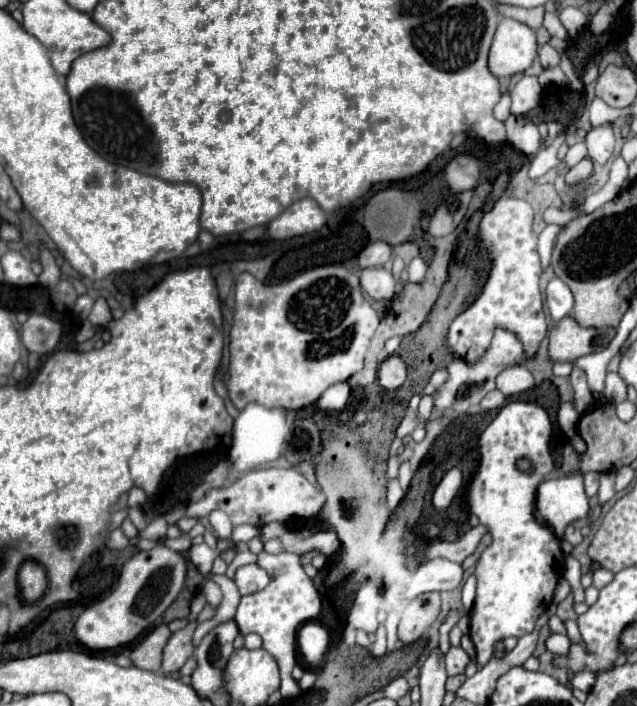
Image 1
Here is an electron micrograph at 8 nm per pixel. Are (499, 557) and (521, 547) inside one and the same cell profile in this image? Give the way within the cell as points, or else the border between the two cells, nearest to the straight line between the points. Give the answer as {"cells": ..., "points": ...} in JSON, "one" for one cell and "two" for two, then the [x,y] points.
{"cells":"one","points":[[507,544]]}

